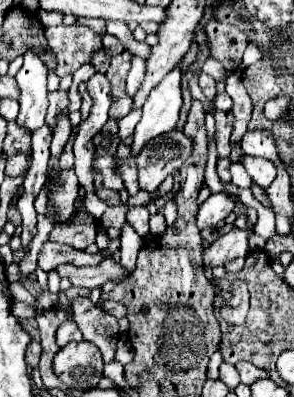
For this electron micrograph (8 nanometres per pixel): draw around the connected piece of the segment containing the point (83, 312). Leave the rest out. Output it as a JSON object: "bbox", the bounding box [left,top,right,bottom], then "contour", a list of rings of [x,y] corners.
{"bbox":[73,297,119,363],"contour":[[[77,297],[73,301],[73,319],[79,325],[83,339],[91,341],[93,345],[99,347],[103,355],[103,363],[109,363],[115,359],[115,343],[119,335],[117,319],[103,311],[97,309],[89,297]]]}

